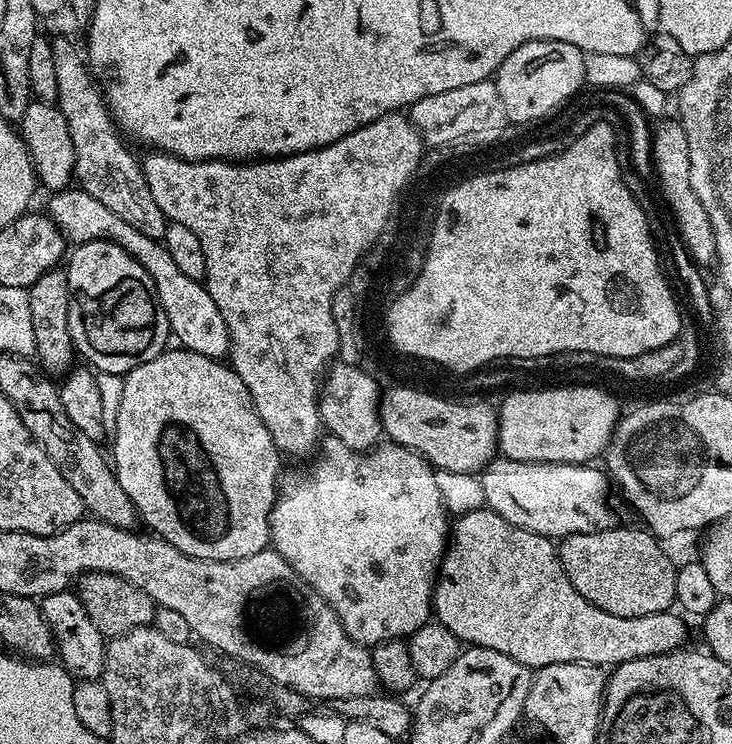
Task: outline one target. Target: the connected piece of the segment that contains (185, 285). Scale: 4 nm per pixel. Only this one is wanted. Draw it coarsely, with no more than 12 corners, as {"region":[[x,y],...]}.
{"region":[[79,186],[47,198],[69,245],[109,240],[154,278],[179,347],[213,358],[232,339],[201,281]]}

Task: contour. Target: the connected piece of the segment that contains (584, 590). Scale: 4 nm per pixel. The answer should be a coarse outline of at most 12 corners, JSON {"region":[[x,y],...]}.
{"region":[[643,527],[563,537],[566,578],[610,614],[676,604],[677,565]]}

